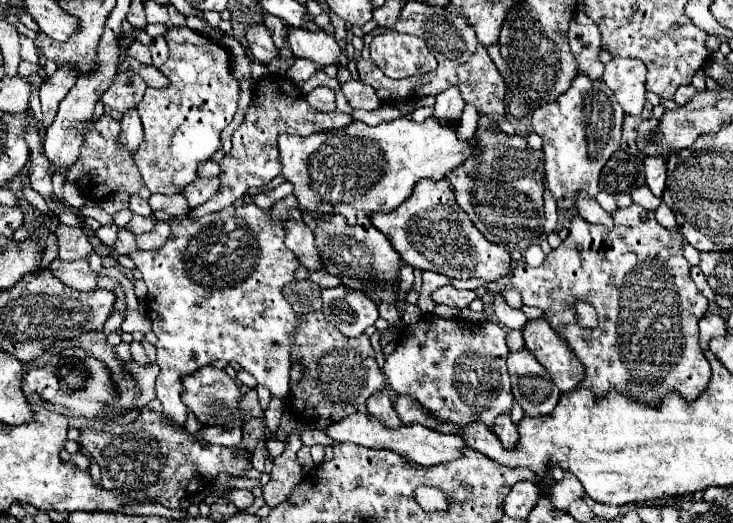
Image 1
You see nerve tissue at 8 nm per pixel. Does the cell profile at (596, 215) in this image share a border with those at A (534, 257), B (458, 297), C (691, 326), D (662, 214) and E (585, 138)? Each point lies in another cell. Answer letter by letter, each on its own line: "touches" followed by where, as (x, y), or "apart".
A: apart
B: apart
C: touches (596, 223)
D: apart
E: touches (578, 194)

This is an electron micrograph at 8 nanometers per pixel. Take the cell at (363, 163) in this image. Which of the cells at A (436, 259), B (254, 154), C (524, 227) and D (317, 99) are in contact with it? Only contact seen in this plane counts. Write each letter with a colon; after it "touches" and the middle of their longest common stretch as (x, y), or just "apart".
A: touches (409, 196)
B: touches (302, 135)
C: touches (468, 159)
D: apart

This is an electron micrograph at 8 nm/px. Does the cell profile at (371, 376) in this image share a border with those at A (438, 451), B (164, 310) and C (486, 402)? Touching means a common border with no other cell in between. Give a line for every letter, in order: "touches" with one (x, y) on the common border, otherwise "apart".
A: touches (348, 415)
B: touches (294, 339)
C: touches (384, 377)

